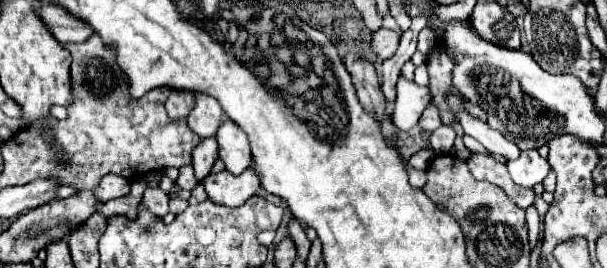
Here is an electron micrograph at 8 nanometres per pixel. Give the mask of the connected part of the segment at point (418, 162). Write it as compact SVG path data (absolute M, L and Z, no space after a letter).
M430 148L420 150L412 155L409 159L409 165L417 170L426 170L429 167L430 161L435 157L435 153Z

